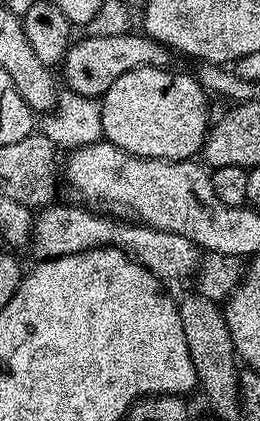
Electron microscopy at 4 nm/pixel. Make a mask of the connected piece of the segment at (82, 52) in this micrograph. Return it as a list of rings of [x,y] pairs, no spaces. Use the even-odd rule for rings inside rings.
[[[129,30],[113,36],[85,35],[85,40],[77,39],[69,48],[62,61],[64,68],[64,80],[67,87],[78,96],[100,98],[122,74],[130,74],[130,70],[139,68],[166,68],[173,62],[172,49],[157,40],[151,40],[136,30]],[[137,32],[137,33],[136,33]]]

